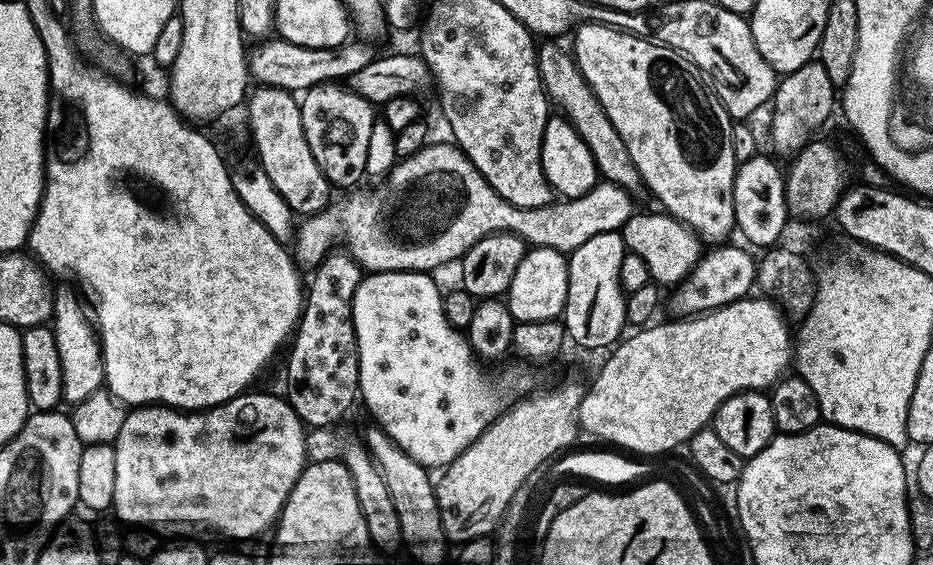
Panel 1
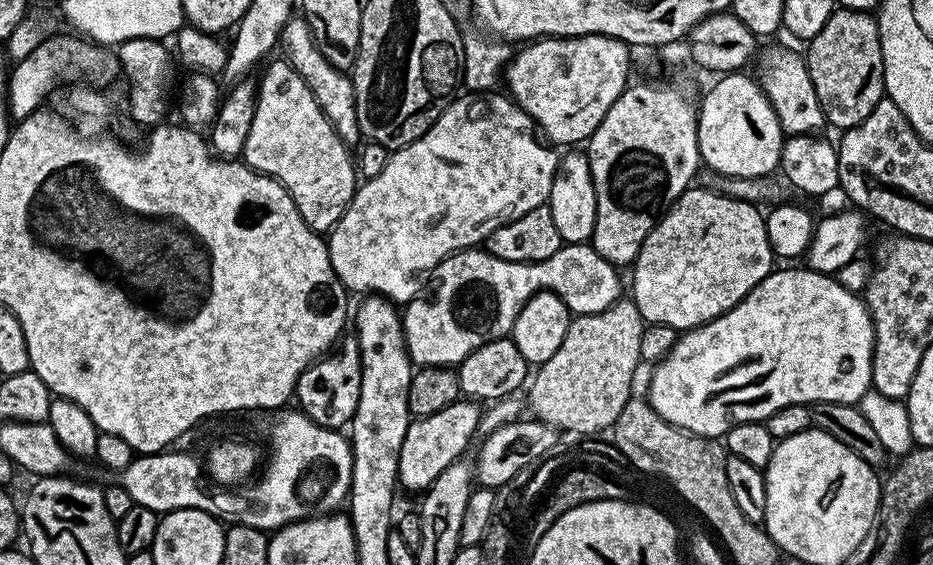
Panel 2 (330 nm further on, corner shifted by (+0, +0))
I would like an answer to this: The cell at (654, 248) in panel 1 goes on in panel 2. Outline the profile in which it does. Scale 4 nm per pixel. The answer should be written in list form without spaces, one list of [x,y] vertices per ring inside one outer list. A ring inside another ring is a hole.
[[[689,186],[678,199],[672,203],[672,207],[661,215],[656,221],[656,225],[650,230],[650,234],[642,242],[642,246],[638,250],[638,254],[634,257],[636,264],[632,268],[632,292],[630,298],[638,306],[640,316],[645,324],[665,324],[677,330],[687,330],[689,328],[697,328],[699,324],[710,322],[714,318],[718,318],[726,310],[730,310],[738,302],[742,302],[746,298],[746,294],[750,294],[750,290],[754,290],[754,286],[758,286],[758,282],[762,282],[774,270],[774,253],[768,235],[766,234],[766,226],[764,225],[766,216],[762,211],[759,212],[757,205],[750,200],[739,200],[738,198],[730,198],[723,196],[720,192],[713,190],[711,187],[696,188],[697,186]]]

